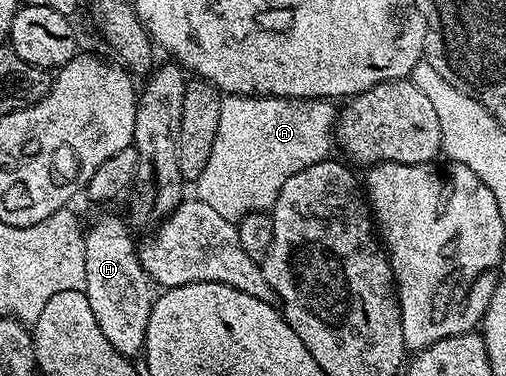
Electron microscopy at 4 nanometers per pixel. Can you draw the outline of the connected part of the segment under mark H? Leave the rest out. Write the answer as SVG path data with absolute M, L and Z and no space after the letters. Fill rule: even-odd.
M103 217L86 232L85 292L89 307L93 307L93 315L97 315L97 327L101 327L105 339L109 339L109 343L113 343L113 347L121 355L135 359L138 358L138 353L140 356L144 352L147 343L149 315L157 296L157 286L141 263L137 241L131 238L132 230L128 222L124 218L123 221L119 217Z

